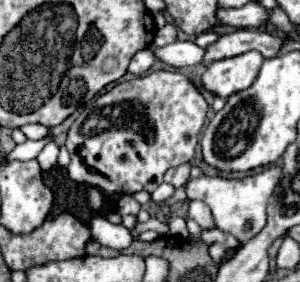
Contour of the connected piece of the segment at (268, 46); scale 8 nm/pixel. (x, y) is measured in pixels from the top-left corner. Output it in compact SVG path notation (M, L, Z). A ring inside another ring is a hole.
M242 28L230 34L220 36L214 44L206 48L204 64L212 64L216 60L232 58L250 50L258 50L264 58L274 58L282 46L284 38L278 38L264 28Z

